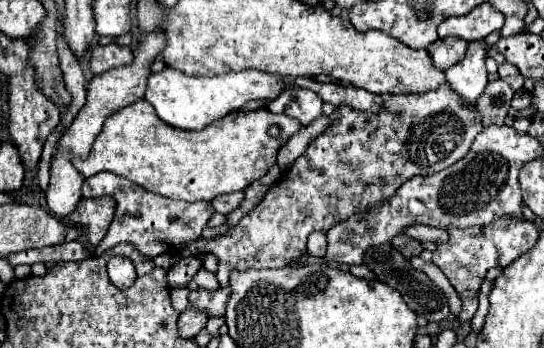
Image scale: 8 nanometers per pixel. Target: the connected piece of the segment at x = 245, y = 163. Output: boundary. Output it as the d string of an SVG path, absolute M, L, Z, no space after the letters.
M138 100L106 118L88 158L74 160L74 166L86 178L106 170L136 182L148 192L174 200L214 200L218 194L244 190L264 176L276 164L280 146L300 132L300 128L298 120L260 108L228 114L200 132L178 130L162 122L146 100Z

